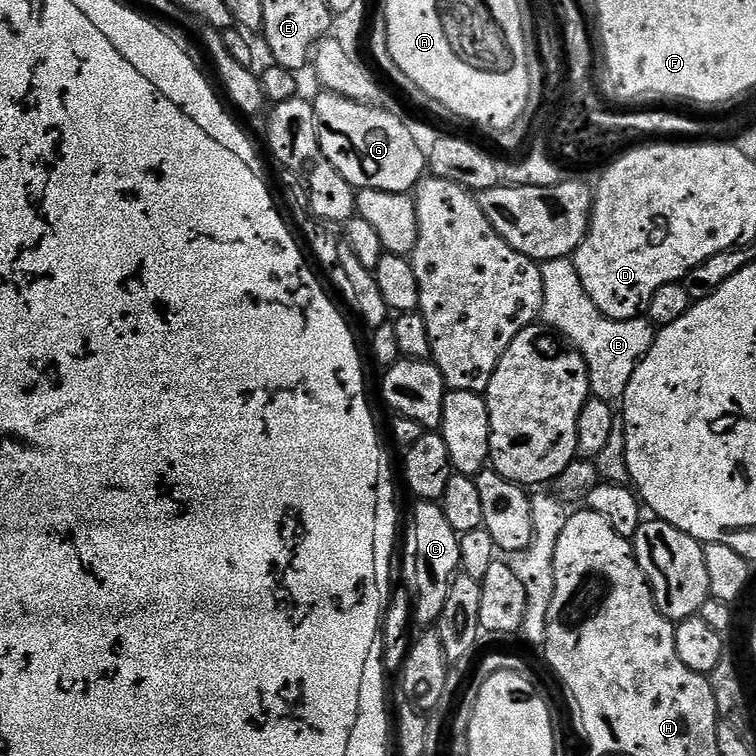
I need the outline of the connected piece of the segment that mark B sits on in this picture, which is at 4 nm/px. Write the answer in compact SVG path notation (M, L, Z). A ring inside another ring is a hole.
M564 260L543 261L540 273L544 283L543 323L560 333L571 342L573 348L580 351L588 367L588 387L595 399L623 401L626 386L630 386L634 370L638 370L638 362L642 362L654 342L657 325L647 318L615 320L602 314L602 310L594 306L590 294L586 294L575 268L566 266Z

